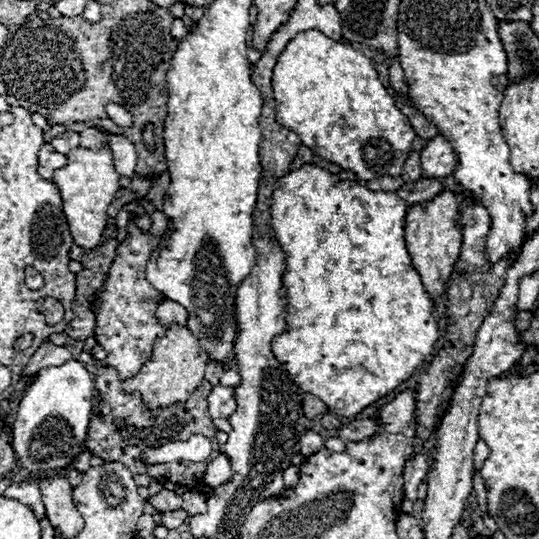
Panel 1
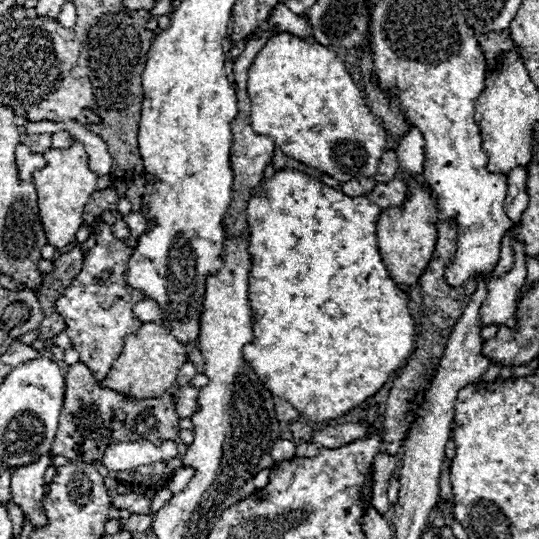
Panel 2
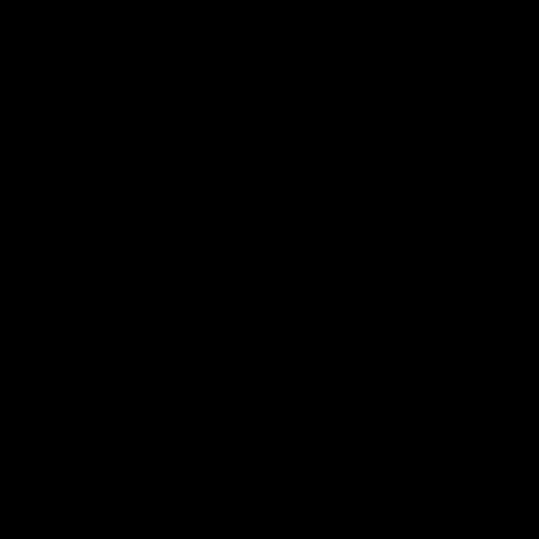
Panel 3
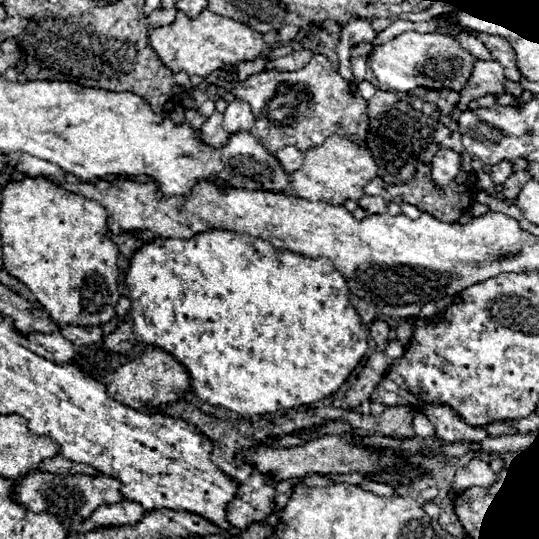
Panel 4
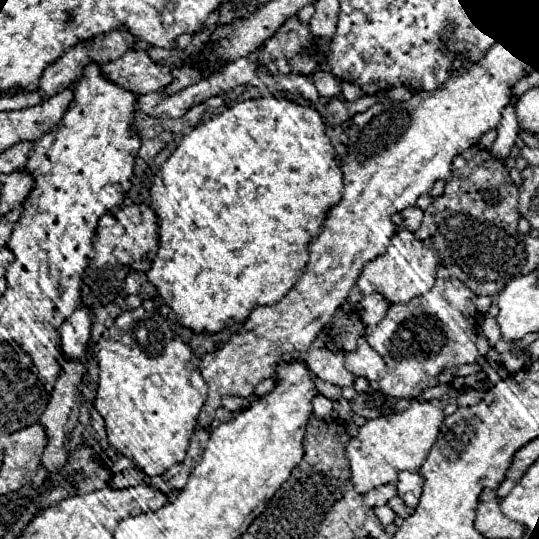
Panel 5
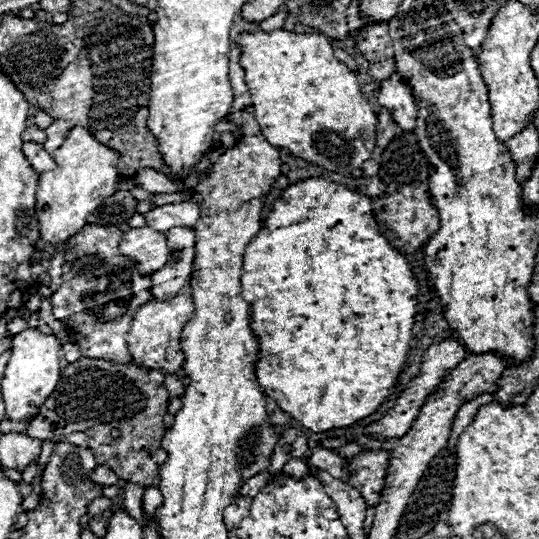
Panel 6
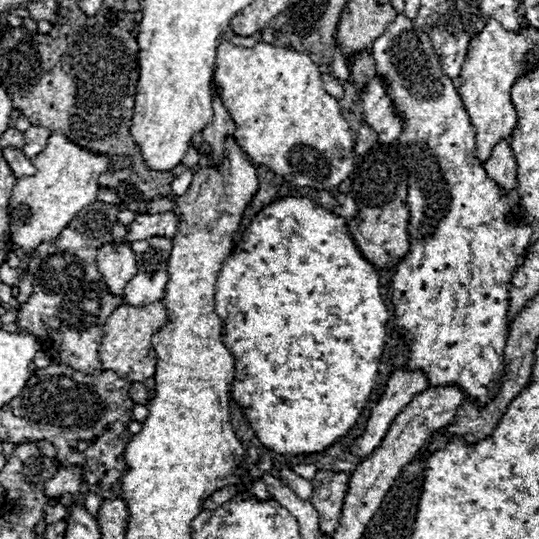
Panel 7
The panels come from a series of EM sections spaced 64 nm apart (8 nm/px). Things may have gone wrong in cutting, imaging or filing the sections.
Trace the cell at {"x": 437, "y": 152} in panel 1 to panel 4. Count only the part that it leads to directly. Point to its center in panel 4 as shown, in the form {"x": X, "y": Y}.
{"x": 53, "y": 346}

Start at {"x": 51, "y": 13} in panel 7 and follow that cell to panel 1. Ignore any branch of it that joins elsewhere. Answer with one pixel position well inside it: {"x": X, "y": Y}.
{"x": 72, "y": 7}

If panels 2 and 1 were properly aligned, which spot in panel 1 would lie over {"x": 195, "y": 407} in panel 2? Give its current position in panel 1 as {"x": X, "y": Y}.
{"x": 224, "y": 404}

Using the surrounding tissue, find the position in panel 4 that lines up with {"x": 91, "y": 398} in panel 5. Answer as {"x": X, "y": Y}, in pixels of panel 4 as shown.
{"x": 10, "y": 281}

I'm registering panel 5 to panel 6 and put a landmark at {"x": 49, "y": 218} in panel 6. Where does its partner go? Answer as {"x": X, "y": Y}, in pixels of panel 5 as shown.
{"x": 430, "y": 429}

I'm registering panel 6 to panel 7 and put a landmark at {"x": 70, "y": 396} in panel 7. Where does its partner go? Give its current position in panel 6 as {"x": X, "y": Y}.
{"x": 103, "y": 387}

